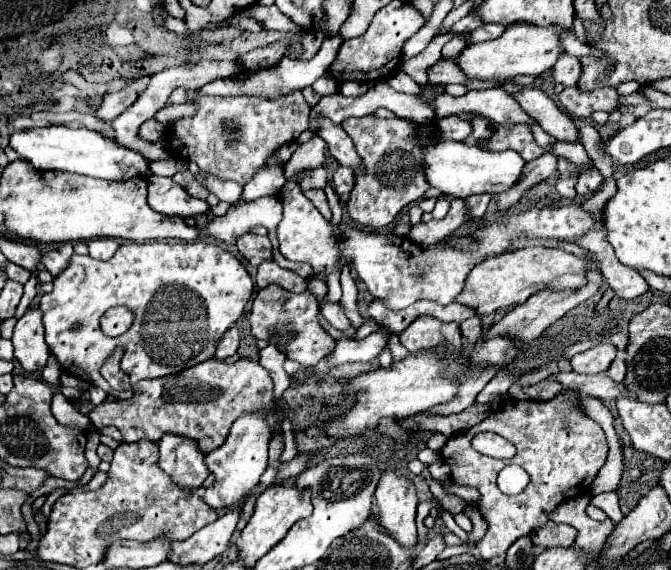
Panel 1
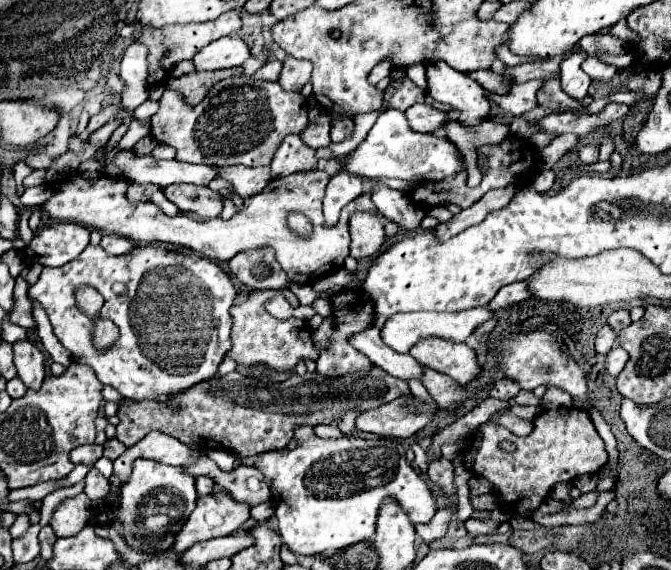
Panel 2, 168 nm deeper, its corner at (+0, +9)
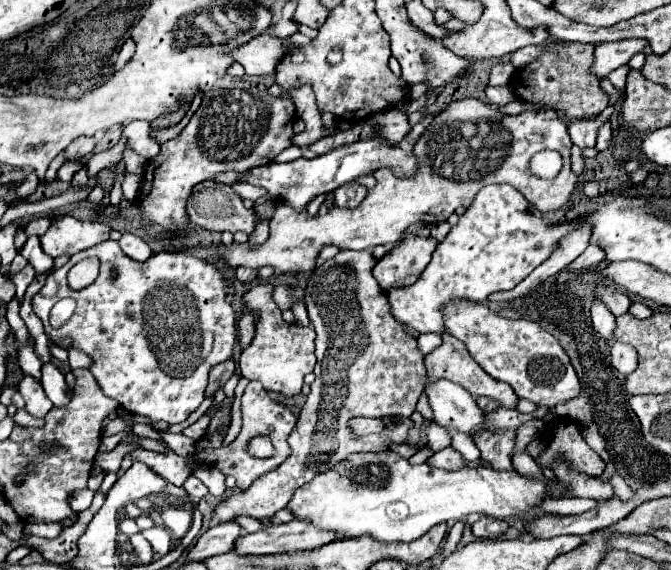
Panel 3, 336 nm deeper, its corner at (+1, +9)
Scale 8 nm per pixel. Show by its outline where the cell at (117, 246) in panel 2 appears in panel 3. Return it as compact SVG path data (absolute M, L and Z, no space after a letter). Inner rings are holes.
M123 234L123 238L119 240L119 246L123 248L123 252L129 256L129 258L133 258L133 260L149 260L155 252L153 252L153 248L145 242L145 240L141 240L139 236L133 236L133 234Z

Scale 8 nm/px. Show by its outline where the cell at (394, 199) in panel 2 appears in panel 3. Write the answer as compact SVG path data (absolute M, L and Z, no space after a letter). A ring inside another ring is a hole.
M409 236L409 238L405 238L403 244L395 246L385 258L379 260L377 266L373 268L373 276L375 276L377 284L379 284L383 290L389 290L389 288L395 288L395 286L407 288L407 286L415 284L415 282L419 280L421 272L425 270L425 266L429 264L435 246L437 246L437 242L435 242L433 238L423 238L423 236Z

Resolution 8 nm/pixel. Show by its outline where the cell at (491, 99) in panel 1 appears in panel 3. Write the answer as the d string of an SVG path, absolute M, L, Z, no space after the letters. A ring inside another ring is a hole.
M607 106L607 110L603 110L603 114L599 114L597 118L571 122L569 134L571 134L573 144L577 144L579 148L593 148L593 146L595 146L595 138L597 138L597 128L599 128L605 120L609 120L611 114L613 114L613 106Z

